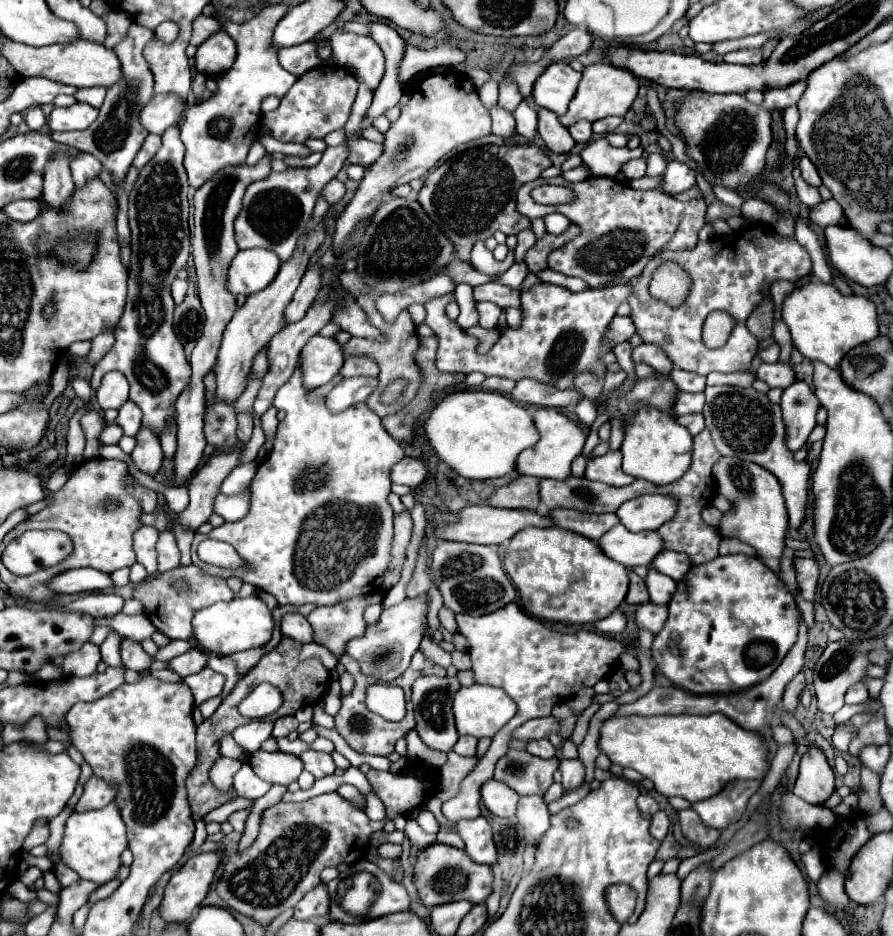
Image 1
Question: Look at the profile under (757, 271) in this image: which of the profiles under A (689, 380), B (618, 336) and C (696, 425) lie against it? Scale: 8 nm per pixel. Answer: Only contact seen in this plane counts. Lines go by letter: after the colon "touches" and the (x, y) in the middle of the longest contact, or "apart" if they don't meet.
A: touches (689, 371)
B: touches (633, 323)
C: apart

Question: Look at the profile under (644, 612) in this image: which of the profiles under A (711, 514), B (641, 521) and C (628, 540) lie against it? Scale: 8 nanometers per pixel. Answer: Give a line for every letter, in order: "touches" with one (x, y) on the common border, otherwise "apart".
A: apart
B: apart
C: apart

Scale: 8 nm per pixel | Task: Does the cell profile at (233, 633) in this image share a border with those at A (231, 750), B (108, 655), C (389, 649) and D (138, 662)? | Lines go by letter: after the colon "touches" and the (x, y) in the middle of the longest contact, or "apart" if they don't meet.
A: apart
B: apart
C: apart
D: apart

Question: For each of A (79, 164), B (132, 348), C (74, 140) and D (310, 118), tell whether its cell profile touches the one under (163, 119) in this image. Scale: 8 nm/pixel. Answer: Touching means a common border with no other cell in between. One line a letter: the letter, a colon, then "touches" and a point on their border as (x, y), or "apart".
A: apart
B: touches (171, 126)
C: touches (138, 115)
D: apart

